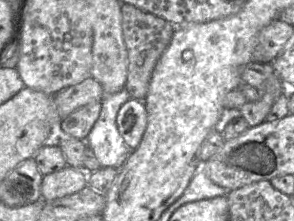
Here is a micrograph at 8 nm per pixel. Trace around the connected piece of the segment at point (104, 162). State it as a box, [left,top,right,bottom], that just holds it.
[85,87,132,169]

